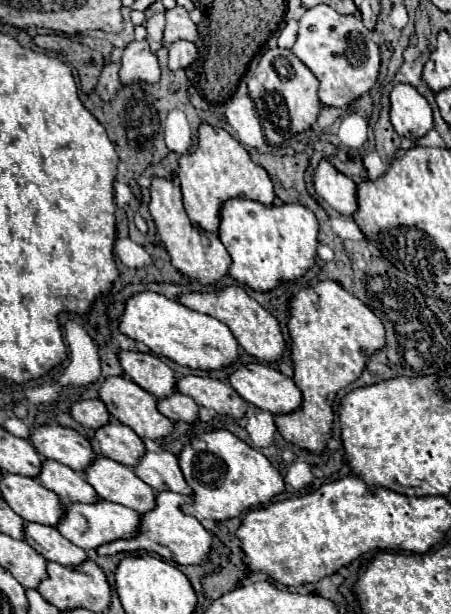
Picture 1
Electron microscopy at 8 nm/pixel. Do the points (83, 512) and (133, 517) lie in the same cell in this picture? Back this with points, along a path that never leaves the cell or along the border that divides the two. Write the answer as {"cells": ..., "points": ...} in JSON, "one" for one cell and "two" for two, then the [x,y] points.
{"cells":"one","points":[[108,516]]}

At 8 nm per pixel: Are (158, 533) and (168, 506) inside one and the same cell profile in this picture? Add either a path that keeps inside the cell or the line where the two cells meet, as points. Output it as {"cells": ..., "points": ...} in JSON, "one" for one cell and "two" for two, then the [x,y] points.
{"cells":"one","points":[[152,525]]}

